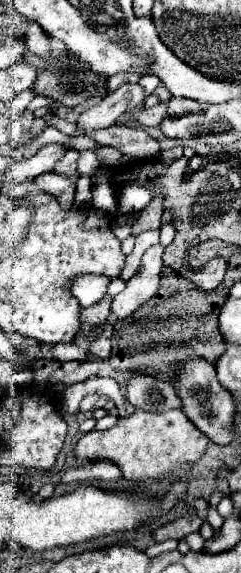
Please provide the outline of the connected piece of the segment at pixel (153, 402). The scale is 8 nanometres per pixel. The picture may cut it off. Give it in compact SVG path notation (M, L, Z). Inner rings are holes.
M135 372L127 384L127 400L141 410L165 412L171 408L181 408L179 398L175 396L173 384L157 380L149 374Z

